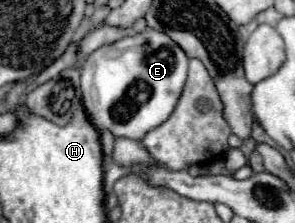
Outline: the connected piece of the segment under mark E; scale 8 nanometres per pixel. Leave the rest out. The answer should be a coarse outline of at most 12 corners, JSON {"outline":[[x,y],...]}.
{"outline":[[151,28],[89,54],[99,132],[143,140],[175,110],[189,58]]}

